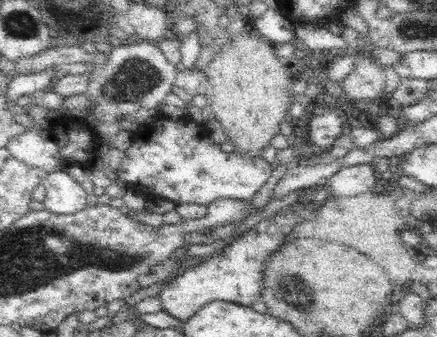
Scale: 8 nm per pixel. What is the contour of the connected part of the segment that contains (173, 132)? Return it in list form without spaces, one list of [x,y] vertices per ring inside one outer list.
[[[157,116],[148,121],[143,121],[138,123],[138,132],[135,134],[135,137],[132,137],[132,143],[130,147],[126,150],[125,156],[121,165],[119,167],[121,169],[121,173],[118,177],[119,183],[124,183],[127,189],[132,189],[137,193],[144,194],[148,200],[158,201],[158,202],[175,202],[179,203],[195,203],[202,205],[209,205],[211,202],[217,201],[219,198],[233,198],[237,200],[243,201],[251,201],[252,197],[260,190],[262,186],[264,186],[267,181],[270,179],[272,175],[273,168],[270,164],[265,162],[262,157],[245,157],[245,155],[237,155],[237,153],[223,151],[220,148],[220,145],[214,143],[210,140],[208,136],[207,129],[204,126],[200,126],[199,122],[195,122],[193,120],[178,120],[173,121],[172,119],[168,119],[165,116]]]

